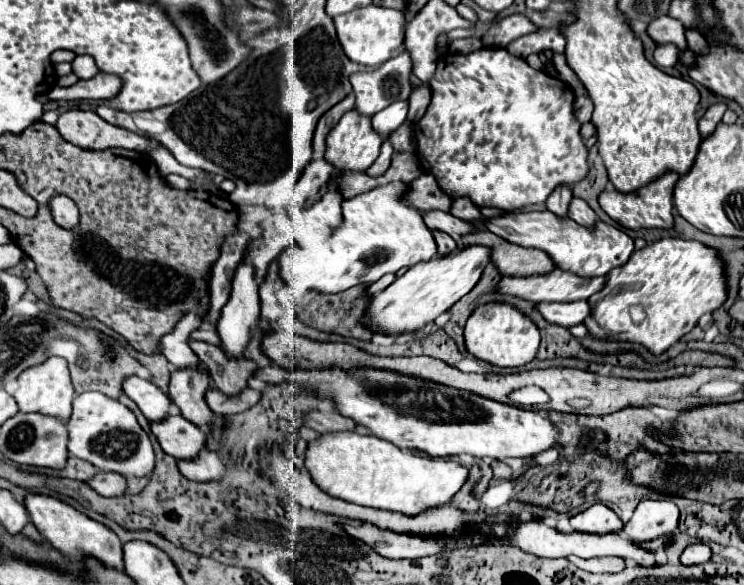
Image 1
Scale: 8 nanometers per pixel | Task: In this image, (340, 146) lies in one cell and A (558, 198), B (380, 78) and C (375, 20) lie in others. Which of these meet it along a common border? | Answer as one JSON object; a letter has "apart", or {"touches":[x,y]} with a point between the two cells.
{"A":"apart","B":{"touches":[360,114]},"C":"apart"}

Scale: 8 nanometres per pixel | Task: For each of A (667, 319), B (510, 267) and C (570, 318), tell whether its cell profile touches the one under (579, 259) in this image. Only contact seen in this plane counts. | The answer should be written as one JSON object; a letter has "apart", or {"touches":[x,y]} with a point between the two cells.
{"A":{"touches":[620,266]},"B":{"touches":[520,245]},"C":"apart"}

